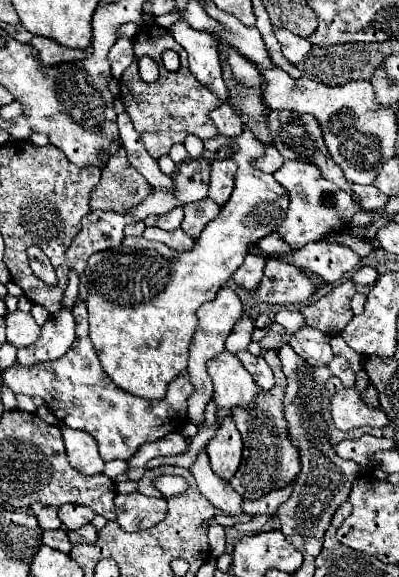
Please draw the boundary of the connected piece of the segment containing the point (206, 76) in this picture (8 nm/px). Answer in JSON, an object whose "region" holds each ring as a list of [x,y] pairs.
{"region":[[[177,22],[169,28],[173,38],[187,50],[189,54],[189,70],[191,74],[207,86],[221,102],[227,102],[227,86],[221,78],[221,62],[219,62],[219,48],[217,40],[207,34],[199,32],[185,22]]]}

